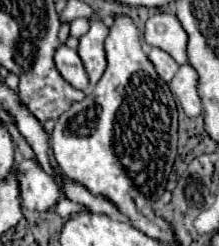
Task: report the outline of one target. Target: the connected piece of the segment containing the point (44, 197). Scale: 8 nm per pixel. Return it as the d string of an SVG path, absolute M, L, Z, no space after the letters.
M21 159L17 165L17 179L21 187L21 205L33 211L49 211L59 199L59 187L33 159Z

